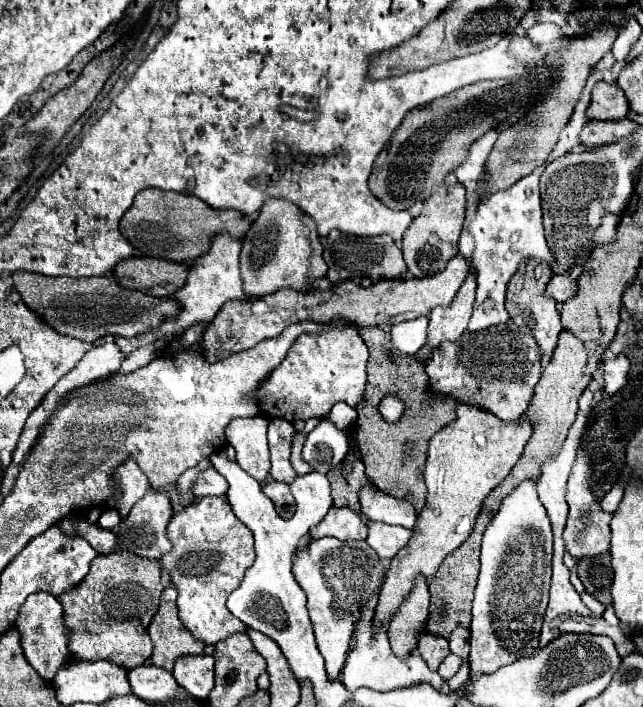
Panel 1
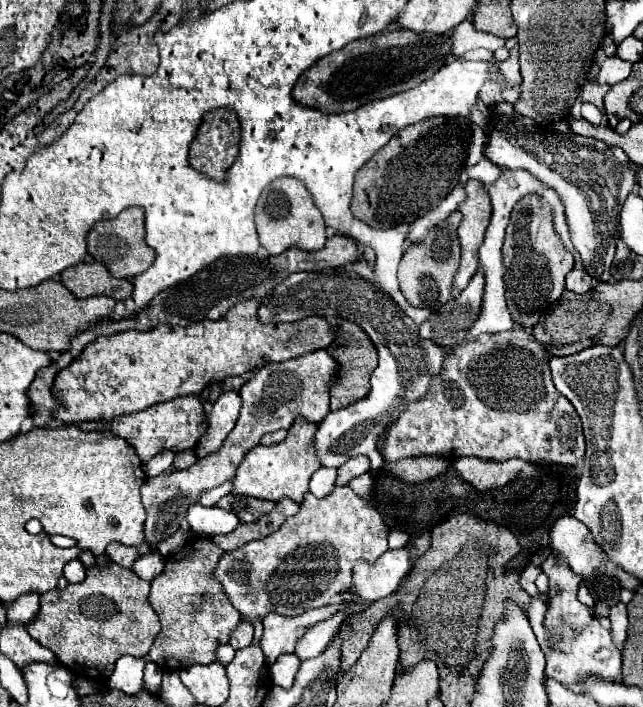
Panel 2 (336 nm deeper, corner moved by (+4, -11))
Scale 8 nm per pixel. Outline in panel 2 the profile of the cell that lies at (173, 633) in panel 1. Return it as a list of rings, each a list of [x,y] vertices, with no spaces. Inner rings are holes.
[[[193,536],[189,538],[187,546],[181,548],[181,552],[167,556],[165,558],[165,570],[161,576],[157,576],[151,582],[151,592],[149,592],[149,604],[157,612],[161,620],[161,632],[157,634],[151,650],[149,650],[149,660],[155,662],[159,668],[185,668],[187,664],[209,664],[215,660],[215,650],[221,644],[229,642],[229,636],[233,628],[241,622],[241,614],[231,606],[229,598],[225,596],[225,590],[221,588],[219,580],[213,576],[219,558],[223,556],[223,550],[217,548],[217,544],[211,542],[207,536]]]

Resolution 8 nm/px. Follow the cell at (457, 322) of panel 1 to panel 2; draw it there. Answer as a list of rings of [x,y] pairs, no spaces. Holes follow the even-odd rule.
[[[469,180],[465,190],[467,200],[457,208],[463,214],[463,220],[457,230],[461,242],[461,266],[455,276],[455,294],[459,294],[477,272],[477,250],[483,244],[491,220],[491,200],[485,184],[481,180]]]

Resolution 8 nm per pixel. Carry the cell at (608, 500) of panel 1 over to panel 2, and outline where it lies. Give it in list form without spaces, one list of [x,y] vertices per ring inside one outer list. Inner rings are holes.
[[[573,516],[559,518],[549,536],[551,536],[549,542],[551,552],[561,560],[569,562],[569,568],[581,576],[579,600],[587,606],[593,606],[593,598],[583,582],[596,573],[595,566],[603,566],[605,554],[601,546],[593,540],[587,526],[575,520]]]

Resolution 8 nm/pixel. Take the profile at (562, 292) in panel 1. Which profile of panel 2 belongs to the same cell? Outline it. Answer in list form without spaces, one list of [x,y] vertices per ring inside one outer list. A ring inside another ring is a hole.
[[[575,264],[575,268],[567,276],[567,290],[575,292],[575,294],[585,294],[591,286],[593,286],[593,278],[583,270],[583,264],[581,264],[581,268],[577,268],[577,264]]]

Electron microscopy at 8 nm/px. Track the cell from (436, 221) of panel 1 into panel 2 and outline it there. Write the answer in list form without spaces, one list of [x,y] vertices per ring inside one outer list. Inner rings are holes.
[[[455,210],[449,218],[437,224],[421,244],[409,246],[407,252],[403,254],[399,264],[399,286],[411,306],[439,310],[451,298],[453,278],[457,274],[461,258],[461,246],[457,238],[459,222],[461,222],[461,212]]]

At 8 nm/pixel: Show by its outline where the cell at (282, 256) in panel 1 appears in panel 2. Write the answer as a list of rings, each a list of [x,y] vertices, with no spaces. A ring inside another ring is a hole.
[[[277,178],[261,194],[255,210],[259,242],[269,254],[281,254],[291,246],[301,250],[321,250],[325,246],[325,222],[319,208],[313,204],[309,190],[297,178]]]

